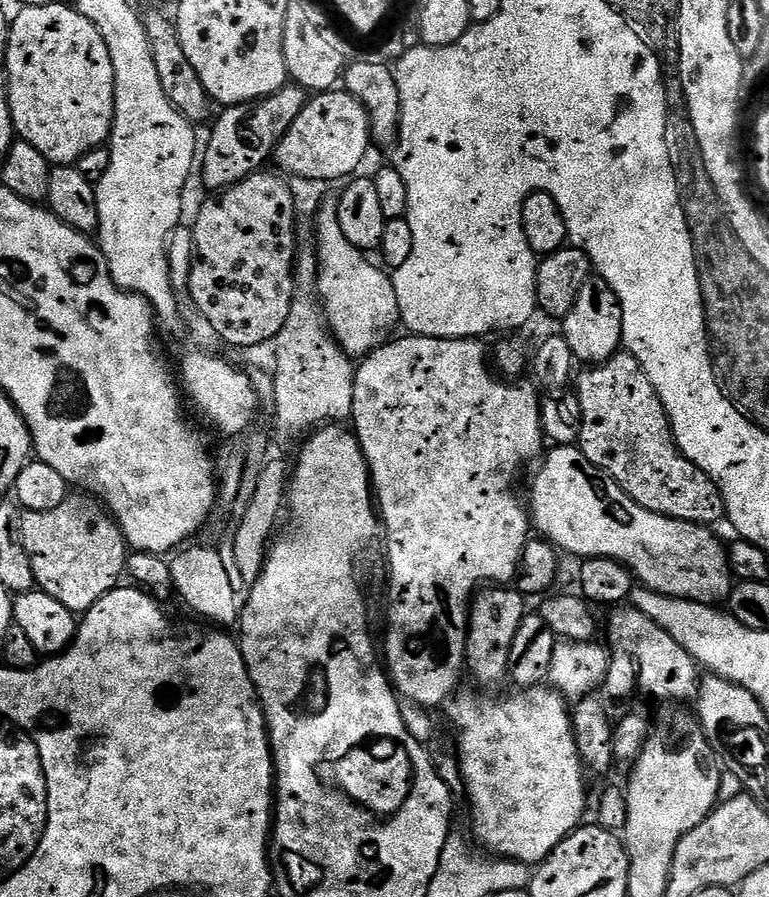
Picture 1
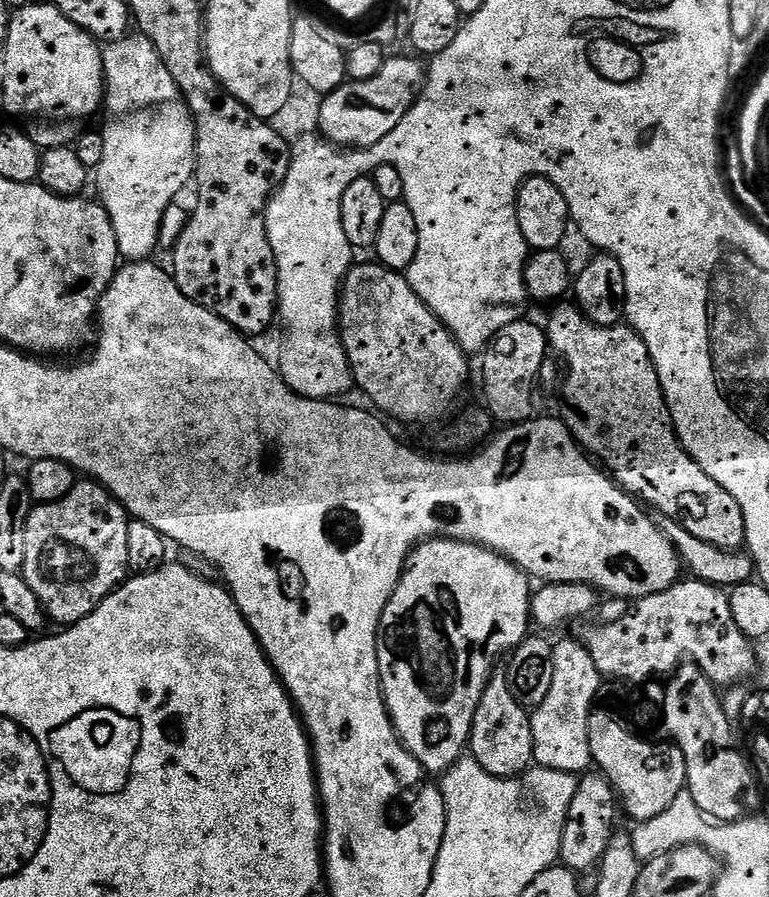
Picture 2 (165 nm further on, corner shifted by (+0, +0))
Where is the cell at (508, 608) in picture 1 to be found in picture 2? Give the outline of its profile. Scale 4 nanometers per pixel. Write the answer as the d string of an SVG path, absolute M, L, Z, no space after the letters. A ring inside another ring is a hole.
M497 670L493 672L492 678L482 694L482 702L474 714L470 737L470 755L476 759L478 766L482 766L482 770L486 770L490 774L505 778L519 777L534 764L534 735L531 734L531 722L529 709L522 707L518 698L514 698L514 694L510 690L507 671Z

